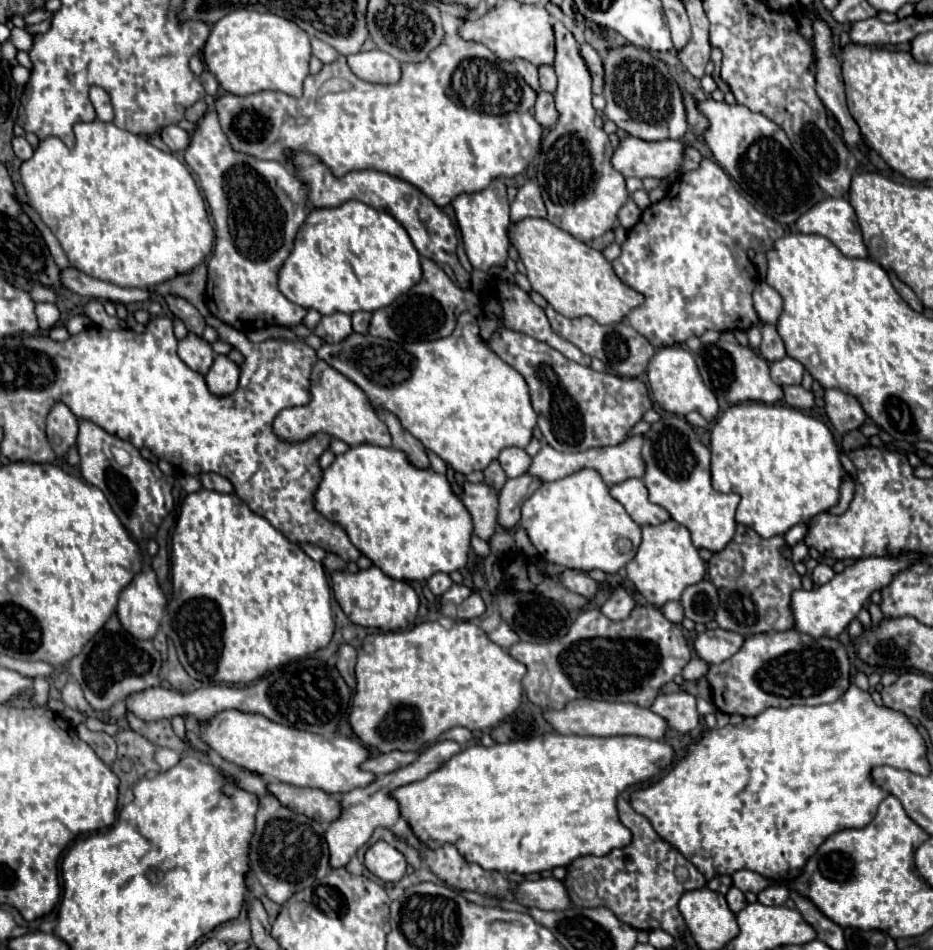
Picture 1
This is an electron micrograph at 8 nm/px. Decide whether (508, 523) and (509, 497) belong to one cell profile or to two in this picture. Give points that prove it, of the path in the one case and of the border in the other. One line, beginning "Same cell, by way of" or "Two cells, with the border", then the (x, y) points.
Same cell, by way of (506, 518)

